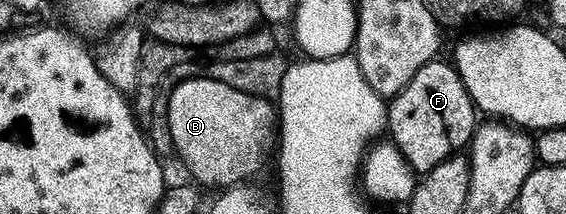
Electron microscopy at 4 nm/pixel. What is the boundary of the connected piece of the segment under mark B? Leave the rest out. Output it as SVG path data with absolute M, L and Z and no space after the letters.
M190 76L184 77L184 82L179 82L171 90L171 95L166 95L165 98L165 126L167 122L167 130L171 133L171 142L175 145L175 150L179 153L179 158L183 161L183 166L192 174L196 183L202 184L204 182L207 186L219 186L218 188L226 188L232 184L243 184L251 178L263 165L267 162L267 157L272 157L273 147L277 142L277 110L274 105L266 98L258 98L257 96L249 96L245 92L237 92L237 88L229 88L229 84L221 84L217 80L209 77L192 78Z

